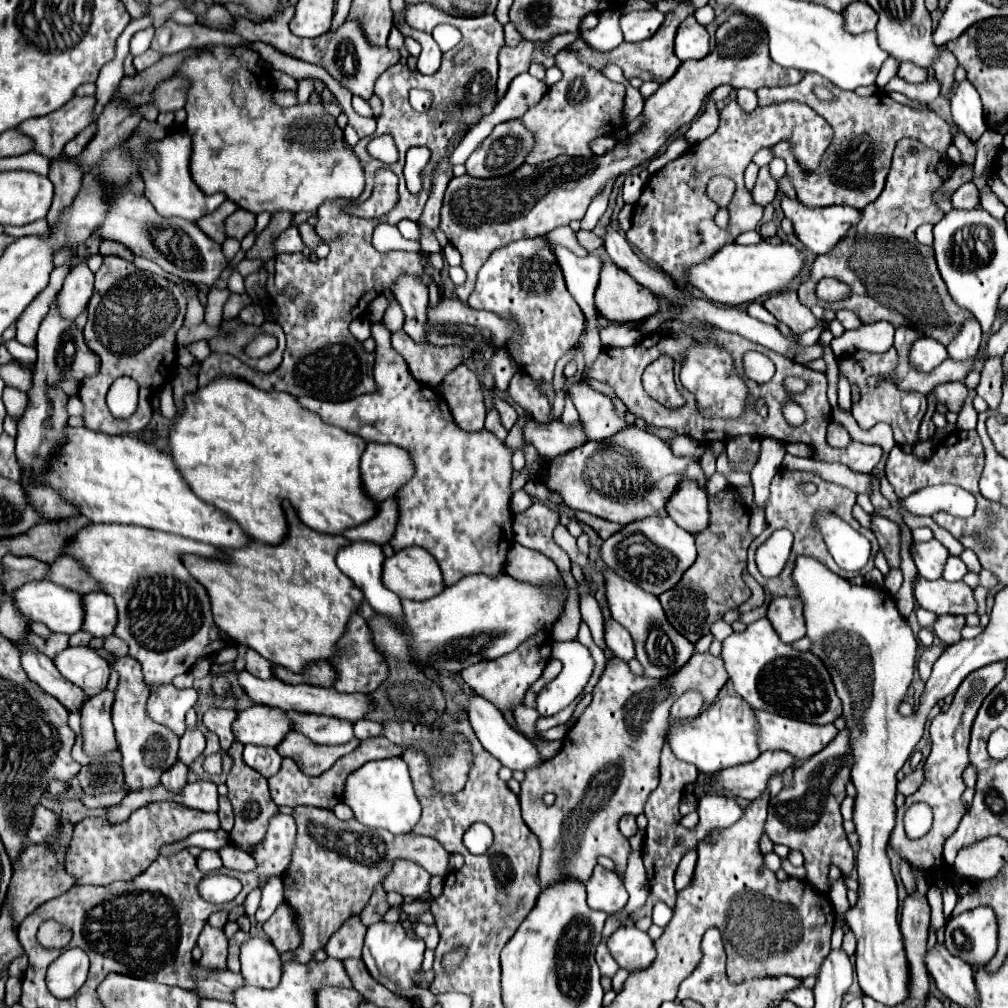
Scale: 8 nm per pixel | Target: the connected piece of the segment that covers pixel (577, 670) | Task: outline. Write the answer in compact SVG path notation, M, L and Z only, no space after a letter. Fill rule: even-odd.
M576 639L562 643L554 641L552 659L558 659L562 663L562 671L540 691L536 707L540 715L556 715L564 707L568 707L568 703L582 693L594 671L594 659L590 651Z

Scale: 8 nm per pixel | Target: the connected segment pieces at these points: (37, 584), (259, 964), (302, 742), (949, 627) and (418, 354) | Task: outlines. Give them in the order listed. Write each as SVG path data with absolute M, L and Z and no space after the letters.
M32 581L22 585L14 591L14 605L22 615L32 621L42 621L50 631L54 633L76 633L82 629L84 623L84 607L82 607L82 595L70 589L64 589L60 585L52 585L52 581Z
M250 937L240 953L242 977L248 985L274 989L280 983L282 959L276 947L266 937Z
M292 731L276 749L282 757L292 757L298 763L302 773L320 775L326 769L330 769L340 757L354 751L358 745L360 745L360 739L354 737L346 745L334 745L334 747L326 745L324 747L324 745L316 745L308 741L308 737L304 737L302 733Z
M942 615L934 623L934 633L940 637L942 643L954 645L956 641L962 639L960 631L964 625L966 625L966 617L962 617L962 615Z
M404 331L392 333L392 347L404 357L410 373L424 385L440 383L456 365L462 365L460 347L436 347L430 343L416 345Z

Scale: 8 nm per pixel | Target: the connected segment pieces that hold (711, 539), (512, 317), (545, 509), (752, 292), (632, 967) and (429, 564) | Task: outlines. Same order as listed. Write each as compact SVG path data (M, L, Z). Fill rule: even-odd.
M726 487L718 495L710 497L710 525L704 533L696 535L698 559L684 573L676 587L668 589L660 595L660 603L666 611L672 627L682 633L690 643L696 643L700 637L710 633L714 621L722 619L728 609L738 609L744 601L750 599L750 589L742 579L742 571L746 569L746 553L754 535L748 531L750 513L748 507L740 501L736 487ZM716 611L716 619L714 619ZM702 615L702 623L700 623Z
M546 235L514 241L494 251L478 273L470 307L492 311L508 321L518 321L520 333L508 341L508 351L518 369L532 379L552 377L556 361L580 341L586 327L580 307L564 285L564 275L556 265L556 255Z
M534 503L528 511L514 515L514 523L512 523L514 541L552 557L558 569L570 571L570 559L566 551L560 545L556 545L552 539L552 531L558 519L560 519L558 511L550 509L548 505Z
M760 241L758 245L728 243L708 261L694 265L690 269L690 281L706 295L706 299L728 307L740 307L764 295L784 291L790 285L790 281L802 273L804 261L806 255L796 245L790 243L778 245L772 245L770 241Z
M626 923L608 939L608 949L616 963L628 973L646 969L656 957L654 941L646 931L640 931L634 923Z
M420 547L400 549L386 559L382 581L400 599L414 601L430 599L444 589L444 579L436 559Z

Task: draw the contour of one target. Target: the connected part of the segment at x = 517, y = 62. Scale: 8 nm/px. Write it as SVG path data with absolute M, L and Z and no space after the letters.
M520 41L520 45L516 47L502 47L500 49L500 55L498 55L498 61L500 61L500 73L498 73L498 99L504 97L510 81L528 71L530 63L532 63L532 53L534 49L542 49L544 45L536 45L536 41Z

